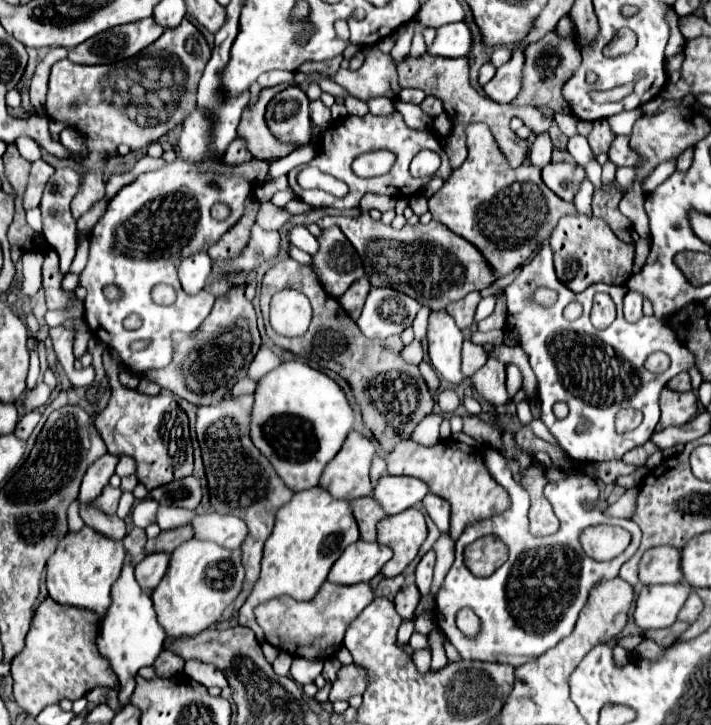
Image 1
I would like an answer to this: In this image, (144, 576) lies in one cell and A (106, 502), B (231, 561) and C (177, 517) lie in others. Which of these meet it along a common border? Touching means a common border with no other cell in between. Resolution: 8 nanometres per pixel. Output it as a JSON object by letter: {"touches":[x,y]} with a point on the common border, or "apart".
{"A":"apart","B":{"touches":[163,575]},"C":"apart"}

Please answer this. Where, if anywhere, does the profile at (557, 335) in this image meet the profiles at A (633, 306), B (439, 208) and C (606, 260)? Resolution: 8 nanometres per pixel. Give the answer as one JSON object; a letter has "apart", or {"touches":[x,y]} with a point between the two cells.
{"A":{"touches":[623,311]},"B":{"touches":[534,252]},"C":{"touches":[565,285]}}

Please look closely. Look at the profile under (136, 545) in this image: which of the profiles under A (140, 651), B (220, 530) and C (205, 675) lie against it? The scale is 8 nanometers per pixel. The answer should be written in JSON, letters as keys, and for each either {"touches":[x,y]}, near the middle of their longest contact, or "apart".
{"A":{"touches":[130,561]},"B":"apart","C":"apart"}

